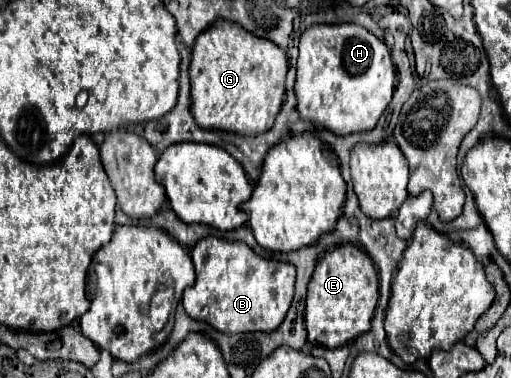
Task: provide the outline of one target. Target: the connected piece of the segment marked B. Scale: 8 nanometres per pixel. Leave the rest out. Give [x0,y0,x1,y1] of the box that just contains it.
[182,236,296,332]

